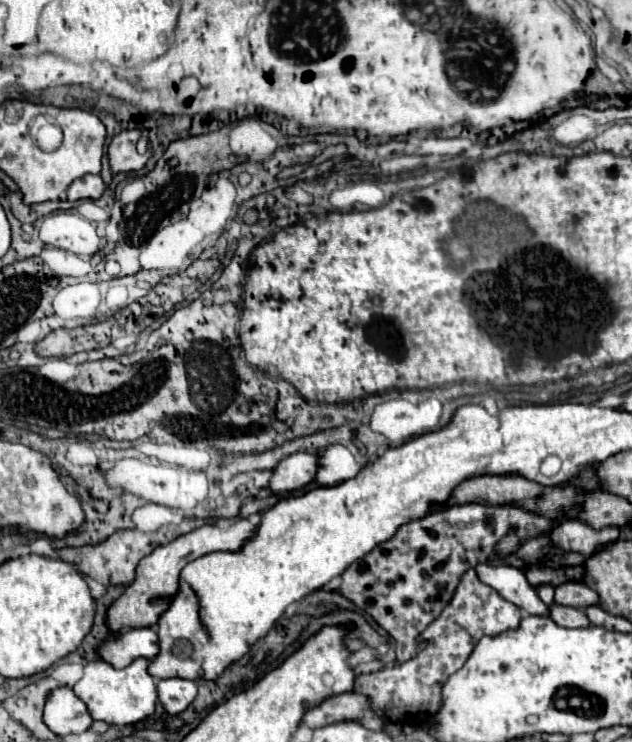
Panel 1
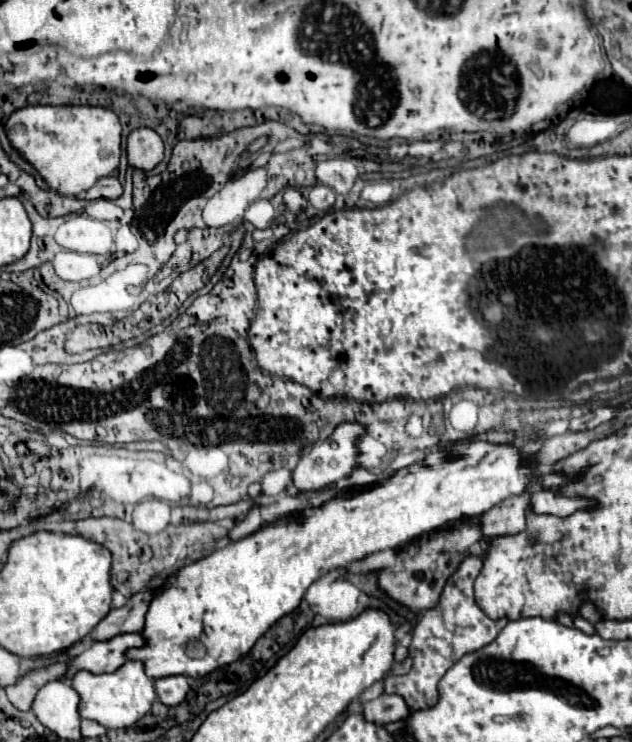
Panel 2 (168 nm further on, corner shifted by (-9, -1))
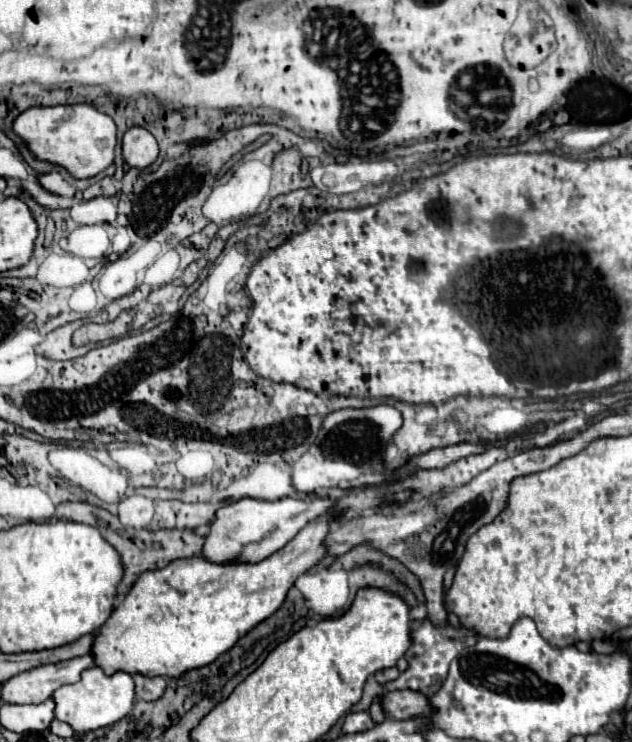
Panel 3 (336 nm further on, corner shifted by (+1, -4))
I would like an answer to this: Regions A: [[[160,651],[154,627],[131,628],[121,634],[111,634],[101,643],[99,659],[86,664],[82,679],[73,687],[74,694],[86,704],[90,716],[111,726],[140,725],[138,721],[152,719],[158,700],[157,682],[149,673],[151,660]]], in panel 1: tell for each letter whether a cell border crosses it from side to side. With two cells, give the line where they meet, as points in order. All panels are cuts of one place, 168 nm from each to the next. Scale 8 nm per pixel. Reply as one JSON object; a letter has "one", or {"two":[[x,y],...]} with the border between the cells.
{"A":{"two":[[99,659],[102,658],[117,668],[127,665],[140,656],[150,660]]}}

